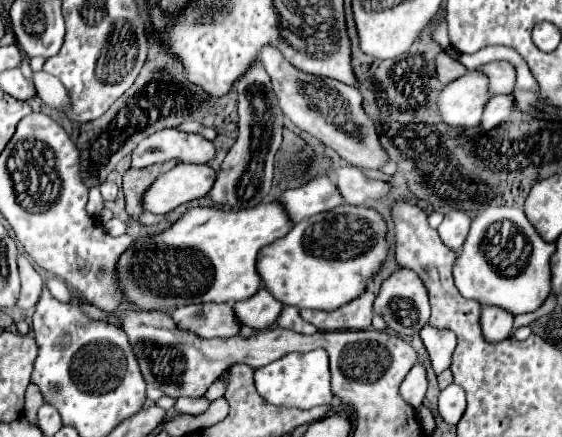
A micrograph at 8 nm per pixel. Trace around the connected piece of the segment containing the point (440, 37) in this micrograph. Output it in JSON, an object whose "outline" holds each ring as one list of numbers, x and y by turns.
{"outline":[[441,20,441,22,435,26,431,38,433,38,433,42,437,42,445,52,449,52,451,44,449,44,449,38,447,38,447,22,445,22,445,20]]}

